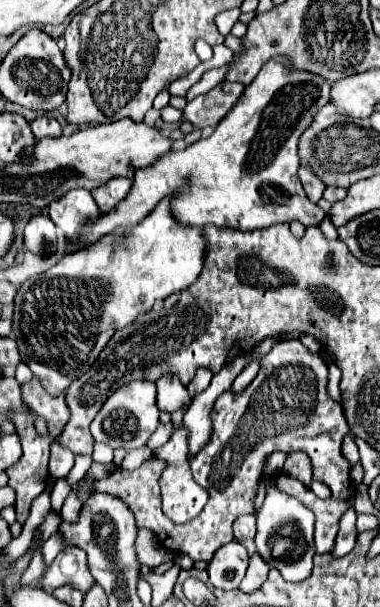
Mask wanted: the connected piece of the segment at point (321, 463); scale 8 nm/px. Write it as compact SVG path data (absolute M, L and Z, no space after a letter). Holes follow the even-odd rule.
M299 340L277 342L261 360L259 374L245 388L245 392L223 392L213 406L211 418L213 436L209 444L189 458L195 482L207 488L211 494L207 506L195 520L177 526L164 515L158 480L166 462L154 456L145 460L137 470L117 468L107 478L97 480L95 492L109 492L125 500L135 514L137 526L155 532L161 546L167 550L183 552L193 560L205 562L209 562L223 544L233 540L231 524L243 514L253 514L253 498L263 474L263 464L273 450L303 450L311 458L313 478L327 484L333 492L333 498L349 500L349 496L353 496L353 484L349 478L351 466L341 456L341 440L345 434L349 434L341 404L335 404L335 400L331 400L327 394L327 364L321 360L321 356L311 354ZM287 422L291 422L295 428L285 428ZM299 436L301 440L305 436L305 446L299 446Z

